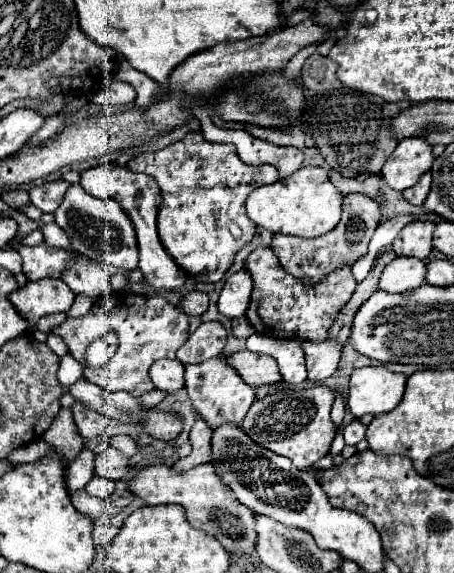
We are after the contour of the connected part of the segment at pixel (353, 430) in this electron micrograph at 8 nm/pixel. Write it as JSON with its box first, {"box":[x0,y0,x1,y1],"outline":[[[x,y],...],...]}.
{"box":[342,419,366,445],"outline":[[[354,419],[350,425],[346,425],[346,427],[342,429],[342,433],[344,433],[344,439],[346,439],[348,445],[356,445],[358,441],[364,439],[366,425],[364,425],[360,419]]]}

